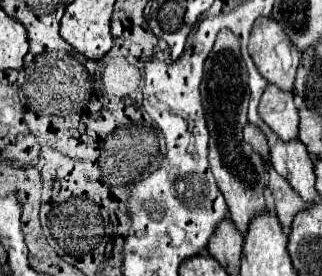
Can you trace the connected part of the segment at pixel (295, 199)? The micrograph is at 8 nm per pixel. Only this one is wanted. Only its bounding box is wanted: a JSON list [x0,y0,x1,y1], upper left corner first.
[268,167,306,235]

